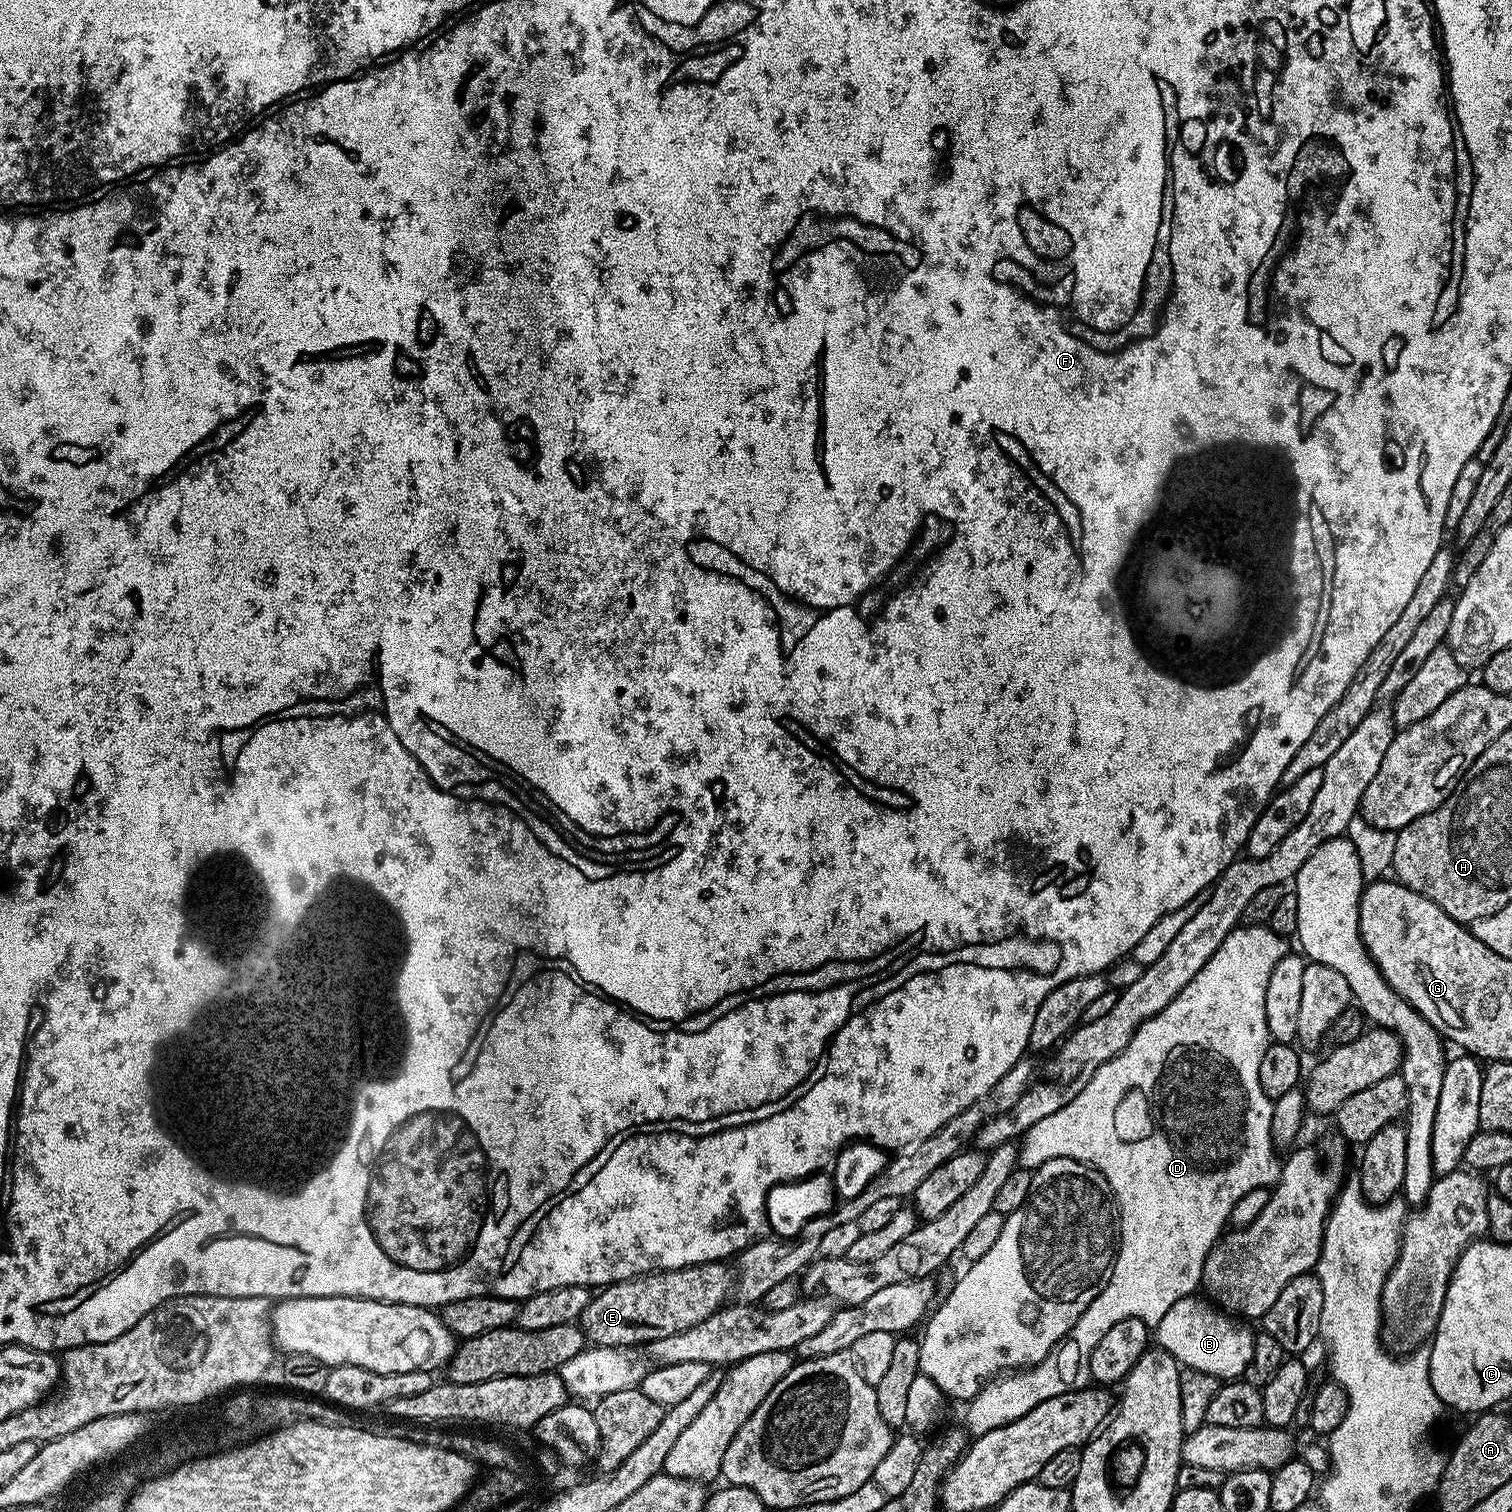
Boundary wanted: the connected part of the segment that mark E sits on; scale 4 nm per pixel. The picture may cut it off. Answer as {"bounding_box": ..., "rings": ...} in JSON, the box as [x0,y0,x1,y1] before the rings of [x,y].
{"bounding_box":[578,1260,734,1348],"rings":[[[715,1260],[705,1264],[695,1264],[689,1268],[649,1272],[647,1276],[635,1276],[632,1280],[623,1280],[617,1284],[607,1285],[593,1295],[592,1300],[582,1310],[578,1321],[584,1332],[584,1339],[589,1345],[597,1348],[631,1348],[647,1346],[658,1338],[670,1338],[670,1334],[682,1334],[690,1326],[698,1326],[710,1314],[719,1312],[725,1307],[727,1296],[734,1292],[734,1272],[727,1263]]]}

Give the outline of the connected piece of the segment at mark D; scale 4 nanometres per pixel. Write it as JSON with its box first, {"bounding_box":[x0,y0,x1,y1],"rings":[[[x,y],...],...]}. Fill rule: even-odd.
{"bounding_box":[1019,926,1289,1260],"rings":[[[1237,926],[1234,931],[1226,938],[1226,942],[1222,942],[1222,946],[1218,946],[1218,950],[1210,958],[1210,962],[1206,962],[1206,966],[1202,966],[1202,970],[1198,970],[1198,974],[1194,974],[1194,978],[1180,993],[1173,998],[1170,1006],[1166,1006],[1158,1014],[1154,1014],[1146,1022],[1142,1022],[1142,1026],[1138,1026],[1138,1030],[1134,1034],[1134,1038],[1130,1038],[1130,1042],[1126,1046],[1126,1050],[1122,1050],[1122,1054],[1118,1054],[1114,1058],[1110,1058],[1108,1064],[1098,1066],[1098,1074],[1094,1074],[1094,1078],[1090,1082],[1086,1082],[1086,1090],[1074,1098],[1074,1102],[1070,1102],[1066,1106],[1062,1106],[1062,1110],[1058,1114],[1052,1114],[1050,1118],[1042,1118],[1042,1122],[1038,1122],[1034,1128],[1025,1132],[1019,1141],[1020,1158],[1019,1167],[1035,1170],[1044,1165],[1045,1160],[1053,1160],[1054,1158],[1070,1158],[1071,1160],[1081,1160],[1083,1164],[1089,1164],[1092,1168],[1098,1169],[1106,1178],[1106,1182],[1110,1186],[1112,1195],[1116,1198],[1116,1211],[1118,1213],[1118,1251],[1115,1260],[1128,1260],[1128,1236],[1160,1236],[1160,1228],[1220,1228],[1229,1223],[1229,1216],[1234,1209],[1234,1204],[1238,1202],[1244,1194],[1250,1190],[1258,1190],[1259,1188],[1267,1188],[1275,1185],[1280,1178],[1280,1170],[1282,1167],[1281,1157],[1278,1155],[1278,1149],[1272,1142],[1272,1131],[1270,1130],[1270,1118],[1272,1117],[1272,1106],[1274,1101],[1266,1094],[1262,1094],[1262,1082],[1258,1082],[1258,1066],[1262,1066],[1262,1054],[1266,1054],[1270,1037],[1268,1035],[1268,1027],[1266,1026],[1266,985],[1270,982],[1270,970],[1274,970],[1274,966],[1278,966],[1278,962],[1282,962],[1282,958],[1289,955],[1289,941],[1285,937],[1279,936],[1268,926],[1261,927],[1243,927]]]}

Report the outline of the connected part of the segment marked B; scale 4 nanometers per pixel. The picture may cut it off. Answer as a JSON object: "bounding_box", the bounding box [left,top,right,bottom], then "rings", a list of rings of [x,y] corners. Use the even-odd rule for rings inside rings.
{"bounding_box":[1154,1295,1256,1382],"rings":[[[1199,1295],[1183,1296],[1154,1326],[1154,1340],[1159,1347],[1176,1359],[1176,1363],[1184,1368],[1193,1368],[1202,1374],[1215,1376],[1217,1381],[1227,1382],[1243,1377],[1248,1371],[1252,1355],[1254,1354],[1254,1342],[1256,1336],[1247,1328],[1247,1323],[1233,1318],[1229,1313],[1221,1310],[1215,1303],[1207,1299],[1199,1300]]]}

